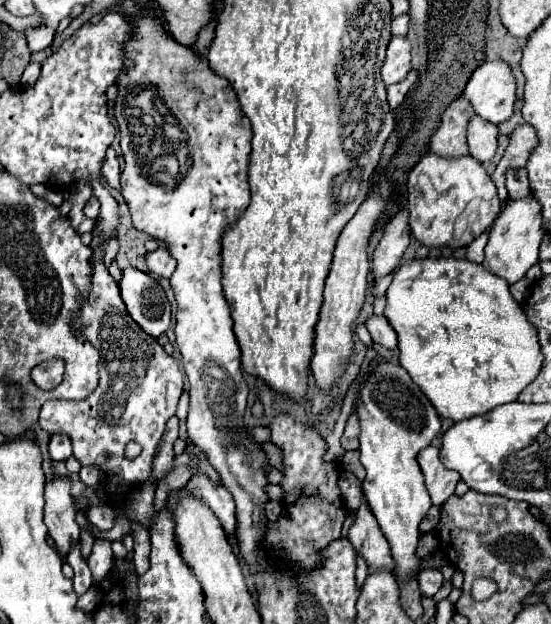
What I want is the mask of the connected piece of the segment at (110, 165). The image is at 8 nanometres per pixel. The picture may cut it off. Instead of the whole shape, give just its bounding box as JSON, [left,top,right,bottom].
[101,148,121,190]

